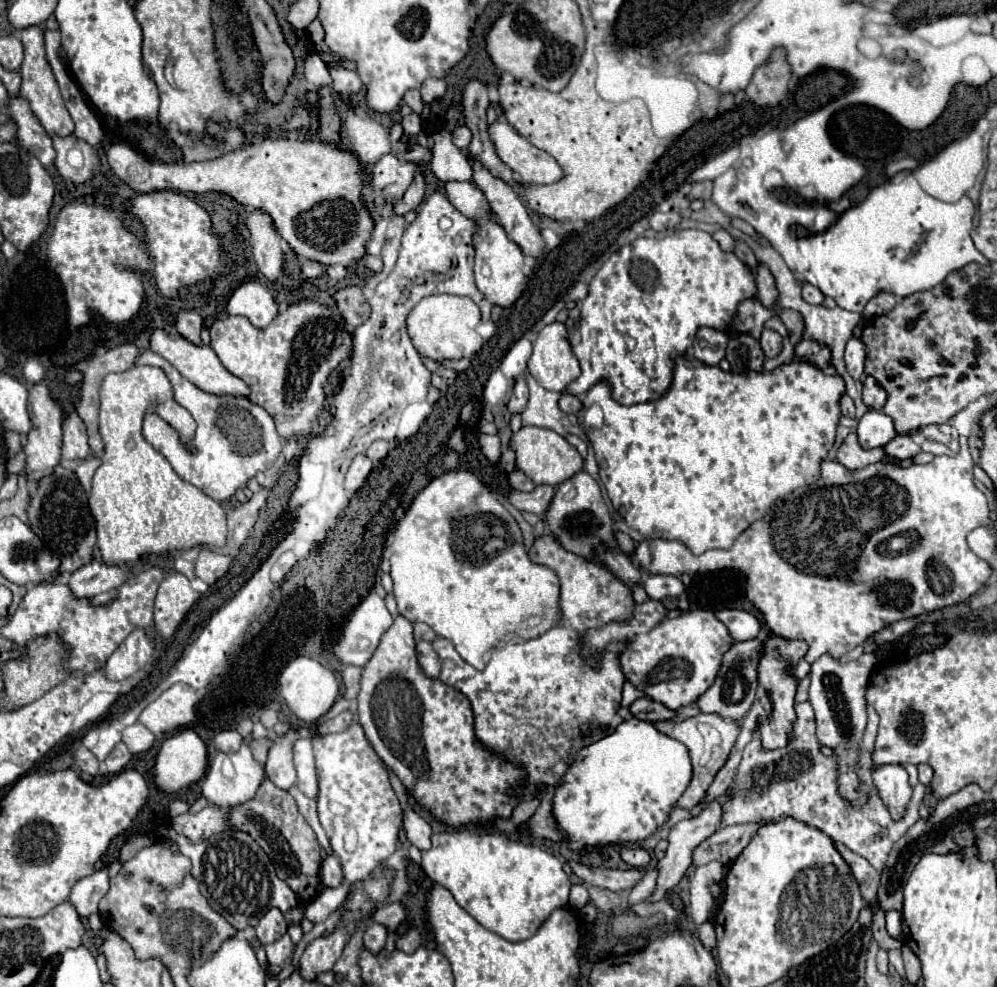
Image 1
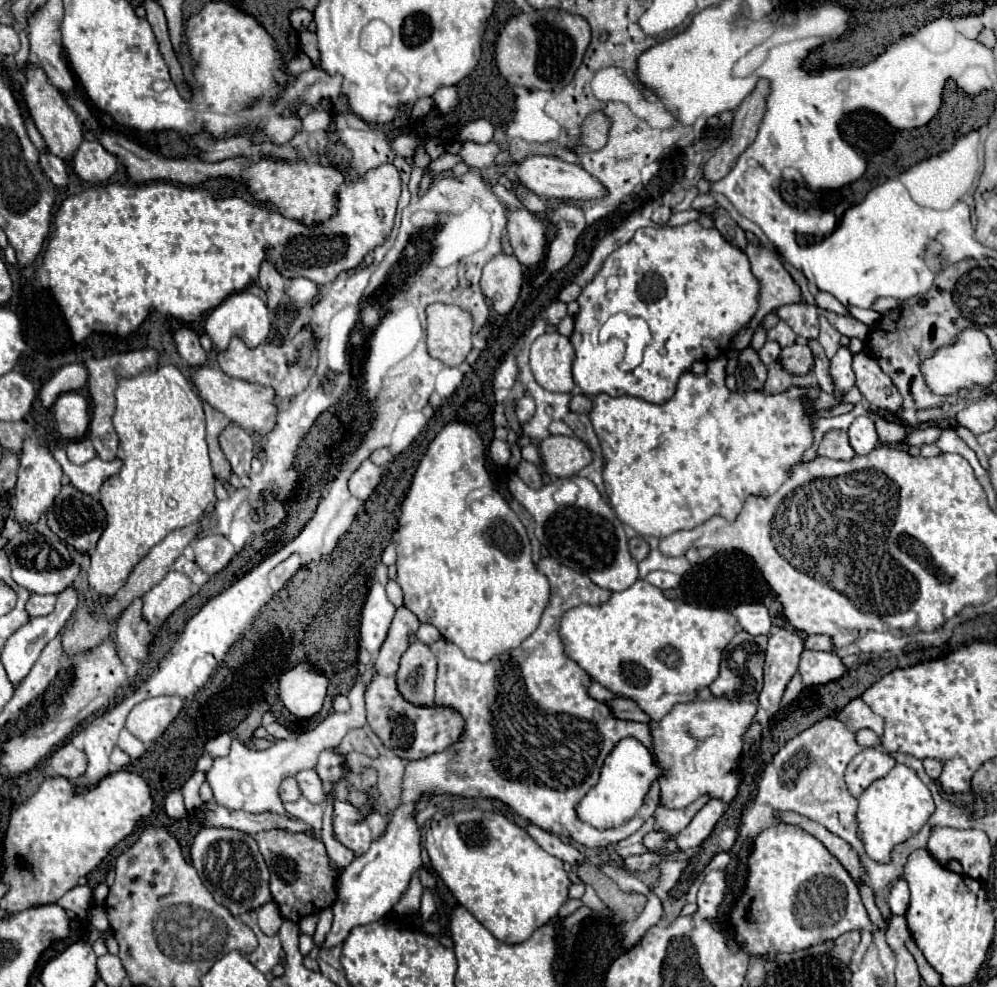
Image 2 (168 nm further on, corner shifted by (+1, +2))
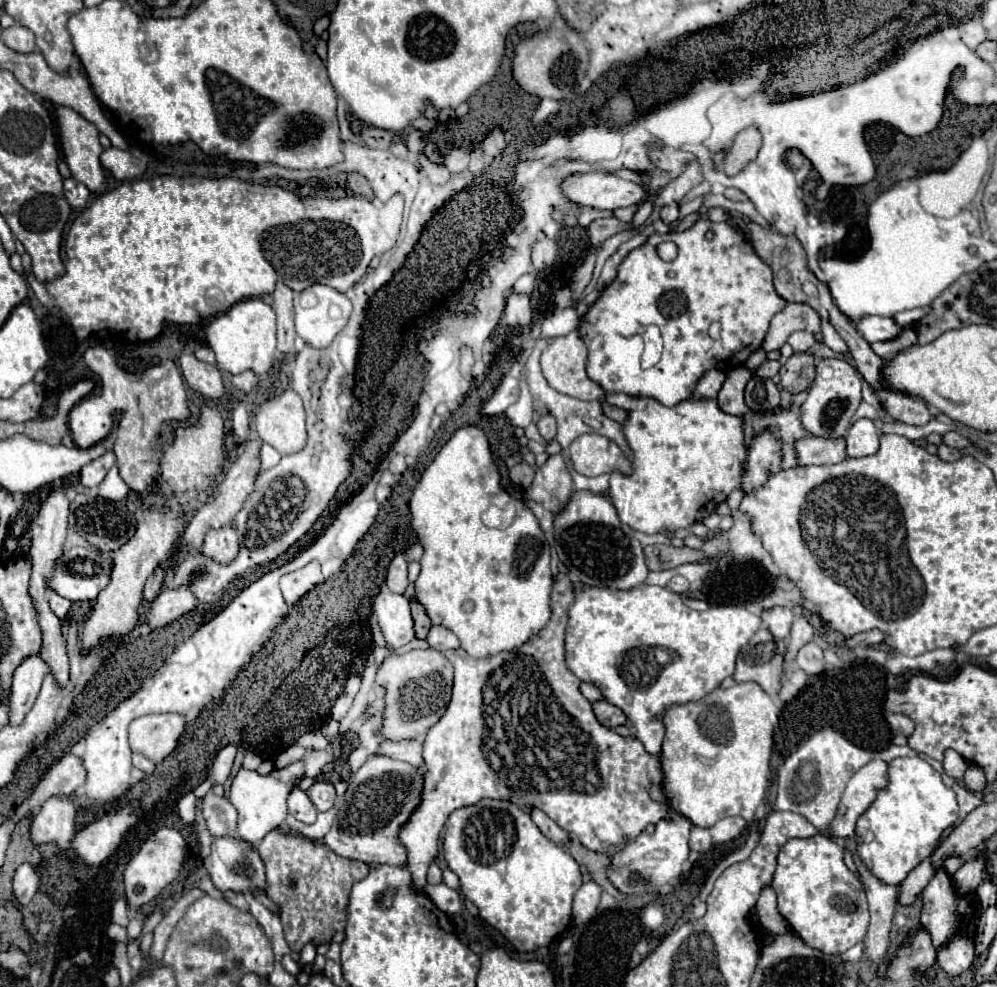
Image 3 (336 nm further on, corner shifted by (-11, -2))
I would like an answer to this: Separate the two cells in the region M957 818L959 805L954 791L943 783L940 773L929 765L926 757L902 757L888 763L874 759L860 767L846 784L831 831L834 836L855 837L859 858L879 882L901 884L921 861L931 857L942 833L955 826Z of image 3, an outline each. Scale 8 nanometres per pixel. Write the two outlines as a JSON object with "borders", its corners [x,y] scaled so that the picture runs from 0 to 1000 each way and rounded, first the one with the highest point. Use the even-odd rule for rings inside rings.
{"borders":[[[[929,767],[899,768],[891,774],[890,796],[861,829],[858,853],[862,869],[882,894],[904,896],[924,872],[934,868],[945,844],[958,837],[962,816],[955,798],[946,793]]],[[[877,769],[859,781],[846,801],[841,816],[841,825],[834,835],[837,847],[858,848],[861,829],[873,819],[881,802],[890,796],[892,774]]]]}

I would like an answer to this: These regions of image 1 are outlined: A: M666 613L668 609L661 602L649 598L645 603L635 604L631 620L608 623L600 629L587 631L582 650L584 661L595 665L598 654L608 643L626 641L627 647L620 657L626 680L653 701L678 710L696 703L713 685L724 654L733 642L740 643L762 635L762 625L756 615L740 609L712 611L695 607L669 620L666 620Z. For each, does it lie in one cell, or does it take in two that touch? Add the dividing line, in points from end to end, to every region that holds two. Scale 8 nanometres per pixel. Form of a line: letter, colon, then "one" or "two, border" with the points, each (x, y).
A: two, border (713, 611), (713, 614), (723, 623), (734, 641)

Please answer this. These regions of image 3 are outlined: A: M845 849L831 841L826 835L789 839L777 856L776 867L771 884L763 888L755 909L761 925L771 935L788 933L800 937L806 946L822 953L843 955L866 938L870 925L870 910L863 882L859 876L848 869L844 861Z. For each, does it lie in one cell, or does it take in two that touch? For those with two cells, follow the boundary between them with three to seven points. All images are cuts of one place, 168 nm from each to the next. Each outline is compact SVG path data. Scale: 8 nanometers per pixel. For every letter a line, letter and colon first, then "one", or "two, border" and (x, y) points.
A: two, border (770, 884), (776, 896), (776, 909), (790, 930)

